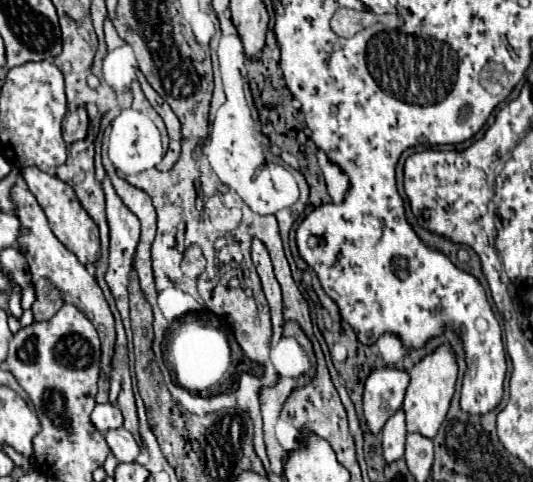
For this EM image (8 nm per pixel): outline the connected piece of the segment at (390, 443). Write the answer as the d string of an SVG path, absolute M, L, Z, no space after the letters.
M398 409L384 425L382 429L382 447L384 447L384 457L388 463L400 459L404 455L404 441L406 441L406 421L404 421L404 411Z

